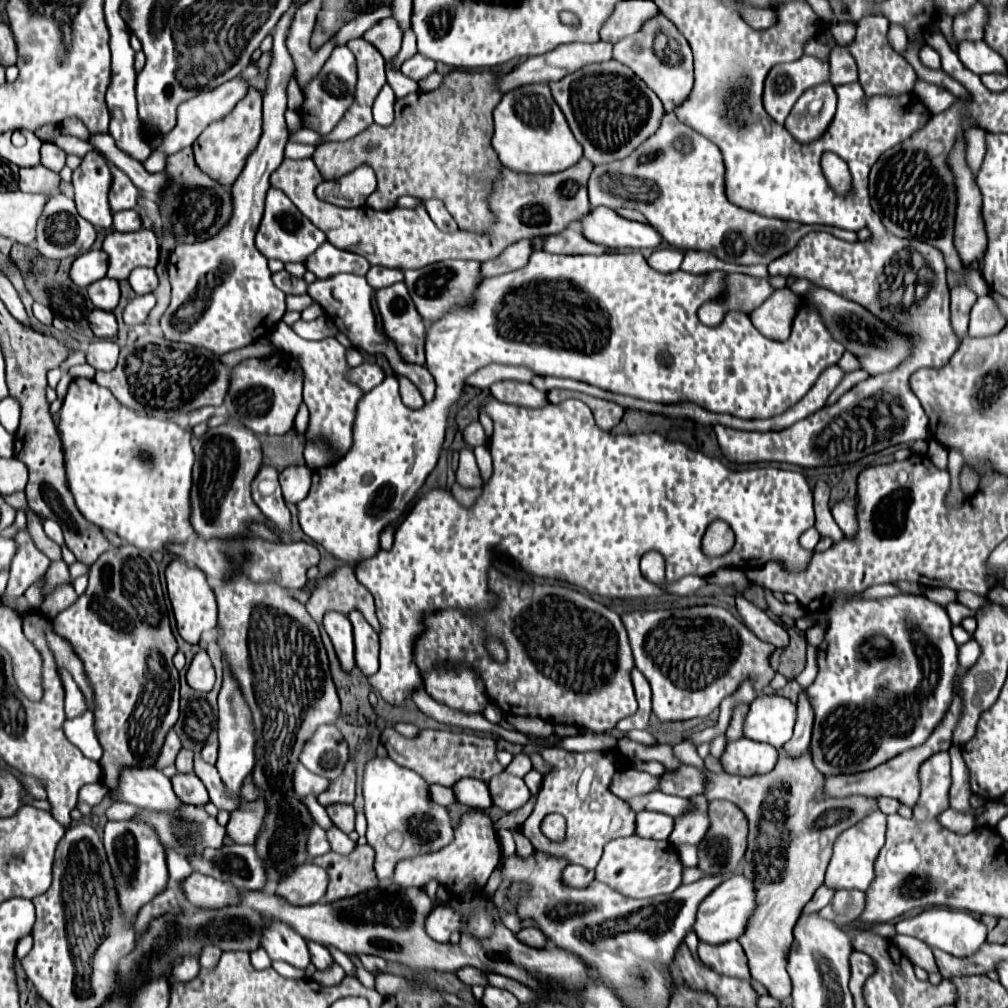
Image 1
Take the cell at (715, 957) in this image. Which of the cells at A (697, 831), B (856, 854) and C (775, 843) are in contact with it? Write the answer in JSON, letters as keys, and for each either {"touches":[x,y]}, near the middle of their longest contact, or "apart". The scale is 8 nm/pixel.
{"A":"apart","B":"apart","C":{"touches":[745,956]}}

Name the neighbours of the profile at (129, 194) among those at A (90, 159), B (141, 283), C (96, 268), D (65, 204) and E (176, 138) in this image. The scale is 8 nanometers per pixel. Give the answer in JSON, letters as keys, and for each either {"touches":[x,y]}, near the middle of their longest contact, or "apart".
{"A":{"touches":[109,190]},"B":"apart","C":"apart","D":"apart","E":"apart"}

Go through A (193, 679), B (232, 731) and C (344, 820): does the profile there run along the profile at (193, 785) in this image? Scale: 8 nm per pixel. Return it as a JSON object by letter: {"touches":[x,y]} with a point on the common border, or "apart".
{"A":"apart","B":"apart","C":"apart"}

